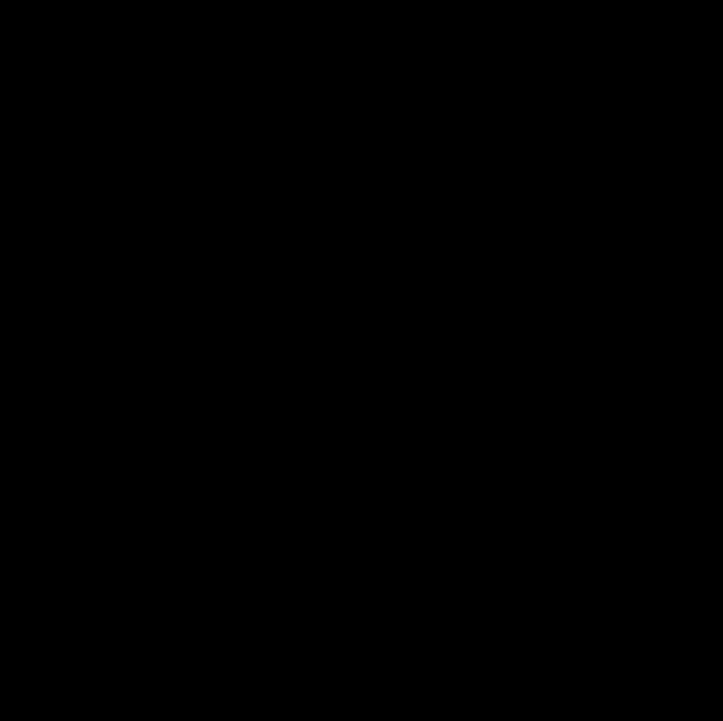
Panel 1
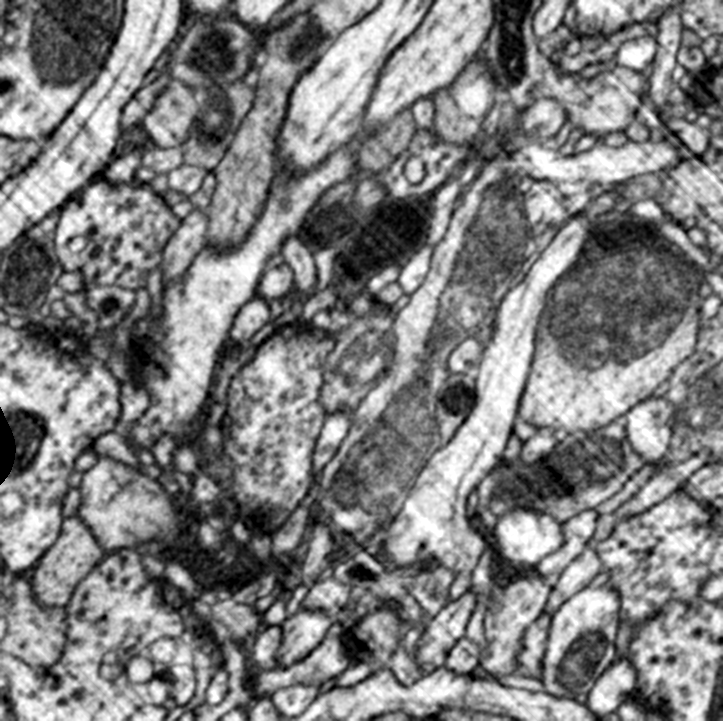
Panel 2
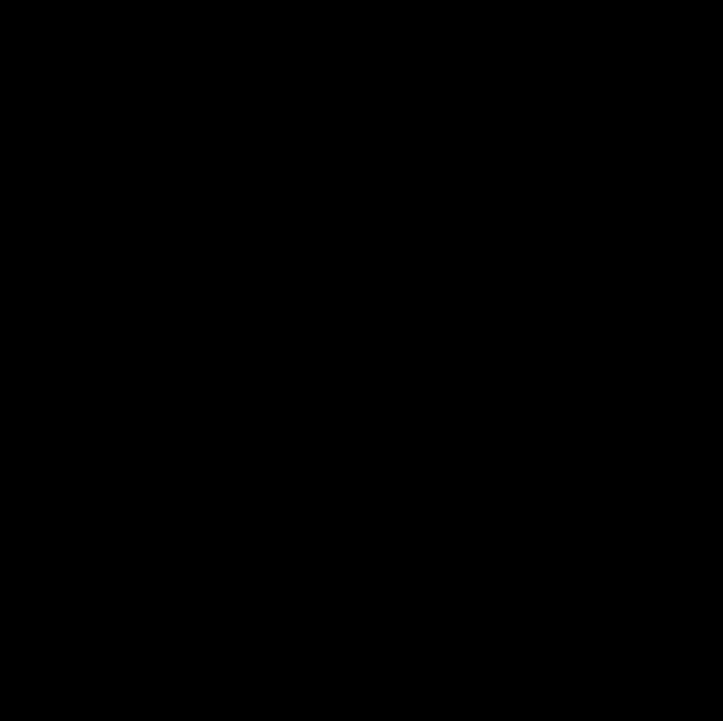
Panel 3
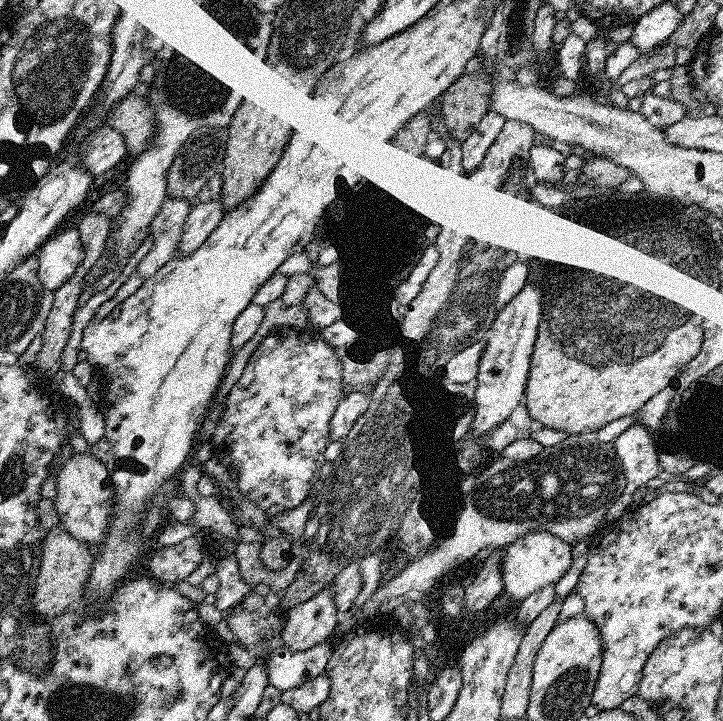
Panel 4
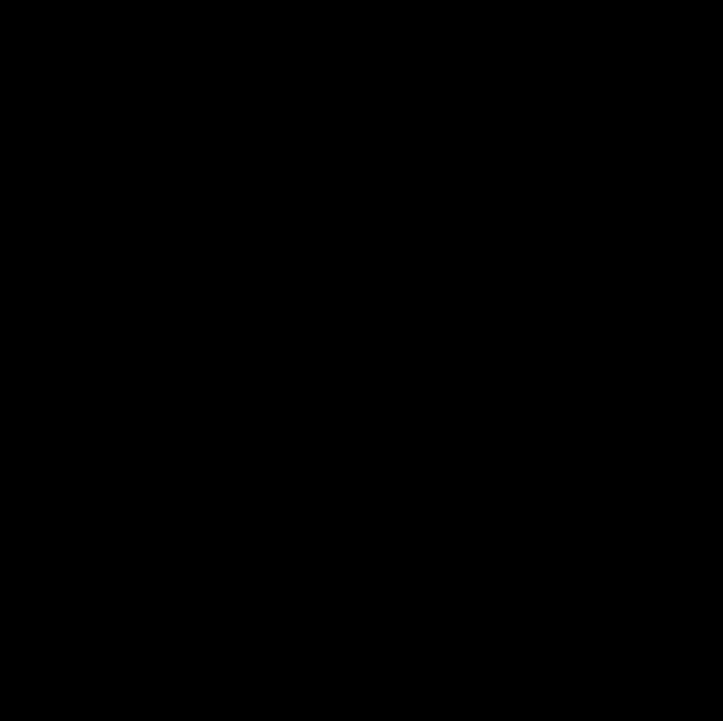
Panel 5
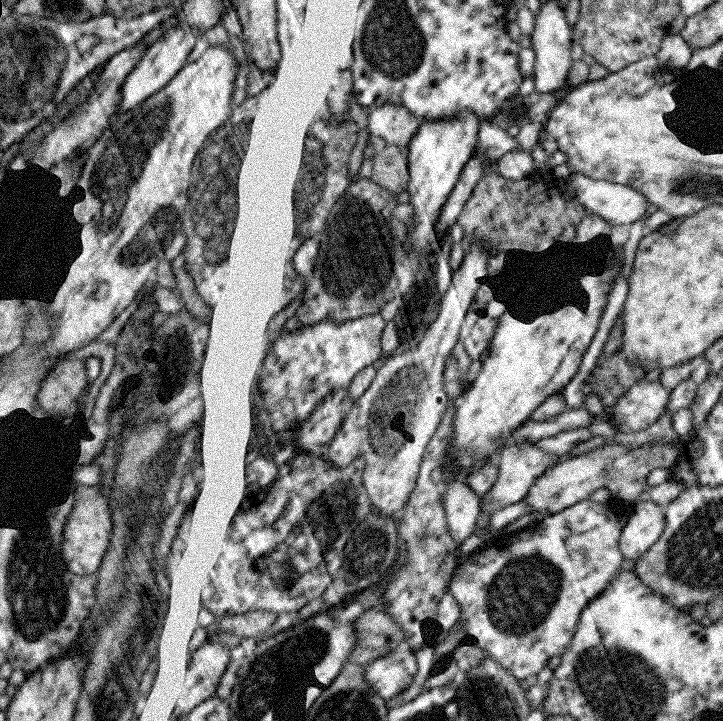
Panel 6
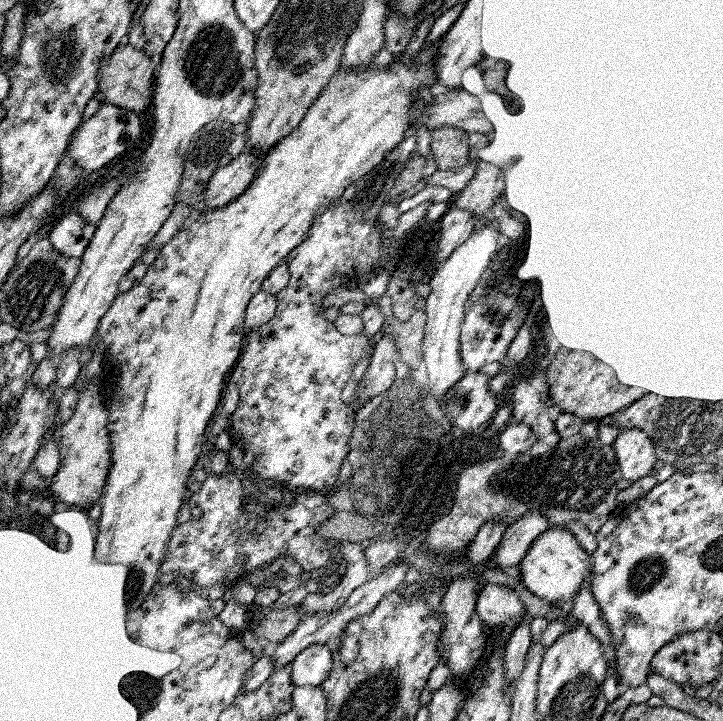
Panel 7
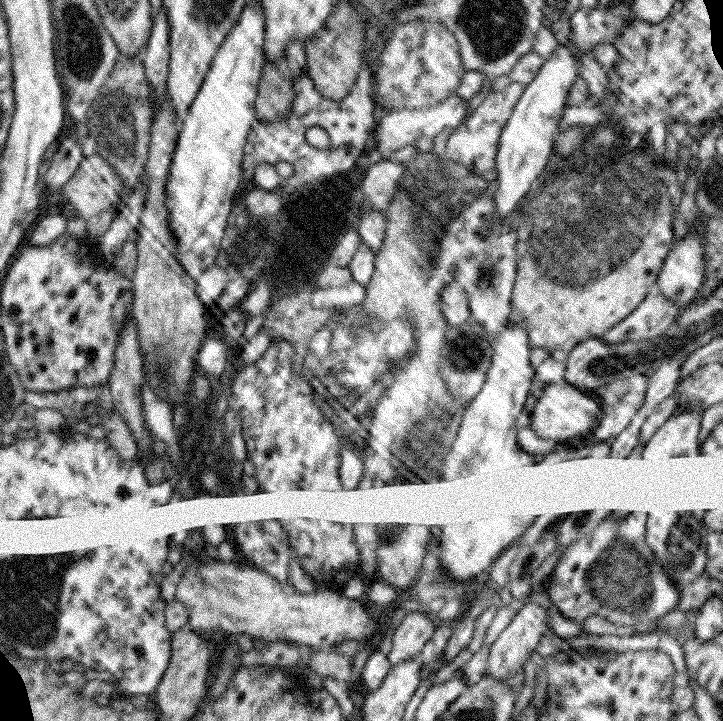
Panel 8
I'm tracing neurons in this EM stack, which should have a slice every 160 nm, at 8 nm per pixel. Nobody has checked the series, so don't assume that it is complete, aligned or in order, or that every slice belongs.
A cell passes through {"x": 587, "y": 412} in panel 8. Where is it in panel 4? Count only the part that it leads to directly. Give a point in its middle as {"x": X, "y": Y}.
{"x": 538, "y": 560}

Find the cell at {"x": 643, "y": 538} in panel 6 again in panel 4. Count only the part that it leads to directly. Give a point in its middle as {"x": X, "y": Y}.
{"x": 636, "y": 448}

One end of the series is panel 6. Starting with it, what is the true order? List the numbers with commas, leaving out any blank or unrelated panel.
6, 7, 4, 2, 8

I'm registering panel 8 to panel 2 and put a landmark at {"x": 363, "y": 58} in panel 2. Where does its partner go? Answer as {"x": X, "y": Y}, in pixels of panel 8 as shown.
{"x": 237, "y": 60}

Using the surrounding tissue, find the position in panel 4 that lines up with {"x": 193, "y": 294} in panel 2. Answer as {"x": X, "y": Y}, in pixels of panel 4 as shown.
{"x": 183, "y": 311}

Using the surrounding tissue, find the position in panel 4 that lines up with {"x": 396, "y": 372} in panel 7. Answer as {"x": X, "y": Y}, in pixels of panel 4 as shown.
{"x": 390, "y": 382}

